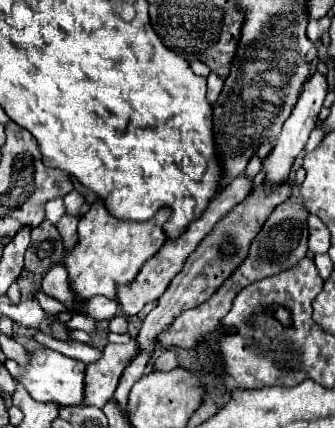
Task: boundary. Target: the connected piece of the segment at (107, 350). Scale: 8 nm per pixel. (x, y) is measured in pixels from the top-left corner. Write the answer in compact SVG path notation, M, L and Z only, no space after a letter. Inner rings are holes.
M135 340L127 344L107 344L103 348L103 356L85 368L85 390L81 404L103 408L103 402L111 400L125 366L137 352L139 346Z

